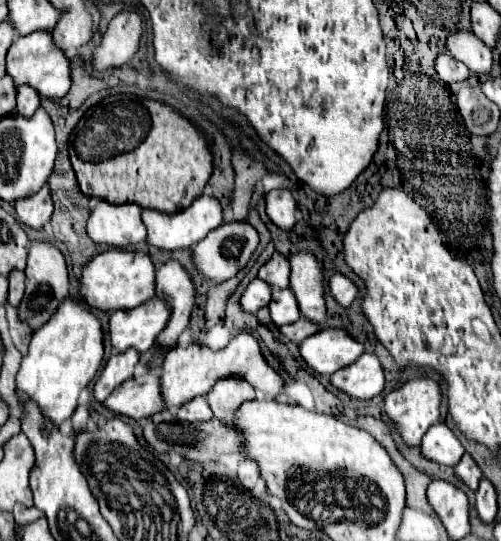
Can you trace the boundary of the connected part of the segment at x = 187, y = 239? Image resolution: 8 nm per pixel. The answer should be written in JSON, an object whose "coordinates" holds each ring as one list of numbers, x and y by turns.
{"coordinates":[[202,194,182,212,168,214,168,212,158,212,158,210,146,208,142,212,142,220,148,228,146,238,150,244,154,244,160,250,178,250,178,248,188,248,192,244,198,244,210,230,214,230,218,224,222,224,222,204,216,196]]}

